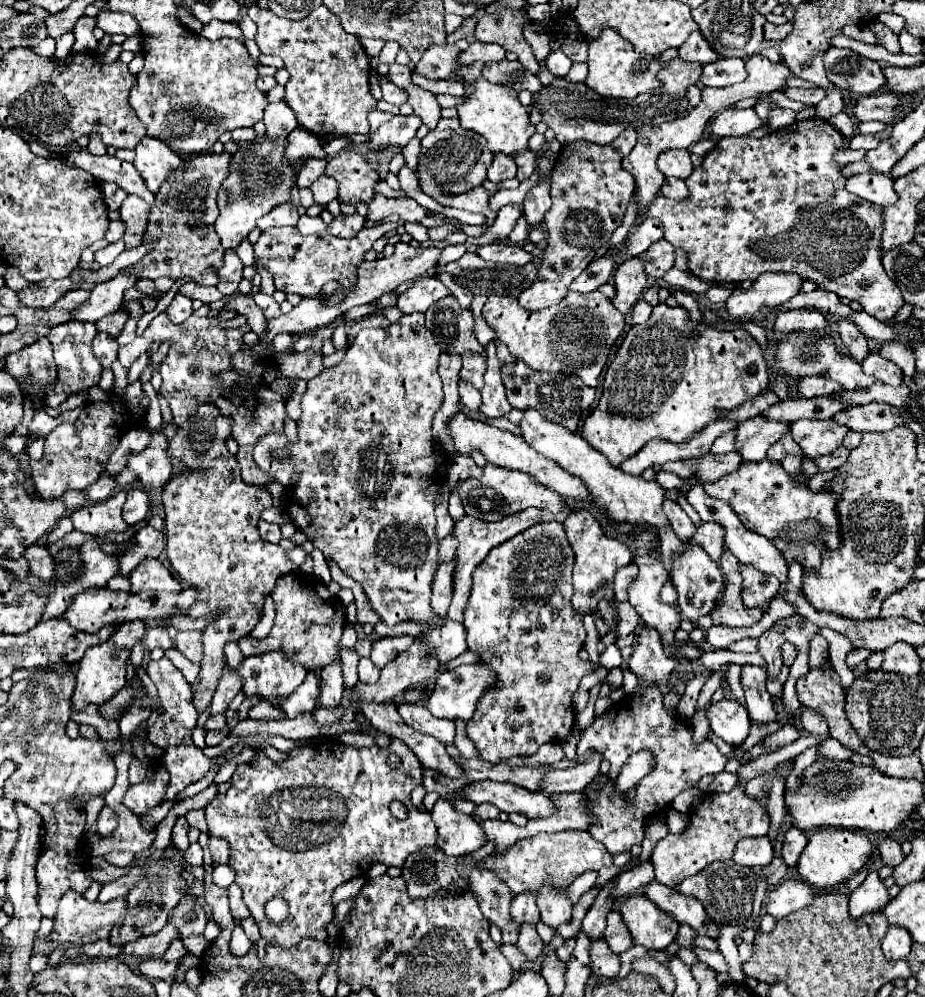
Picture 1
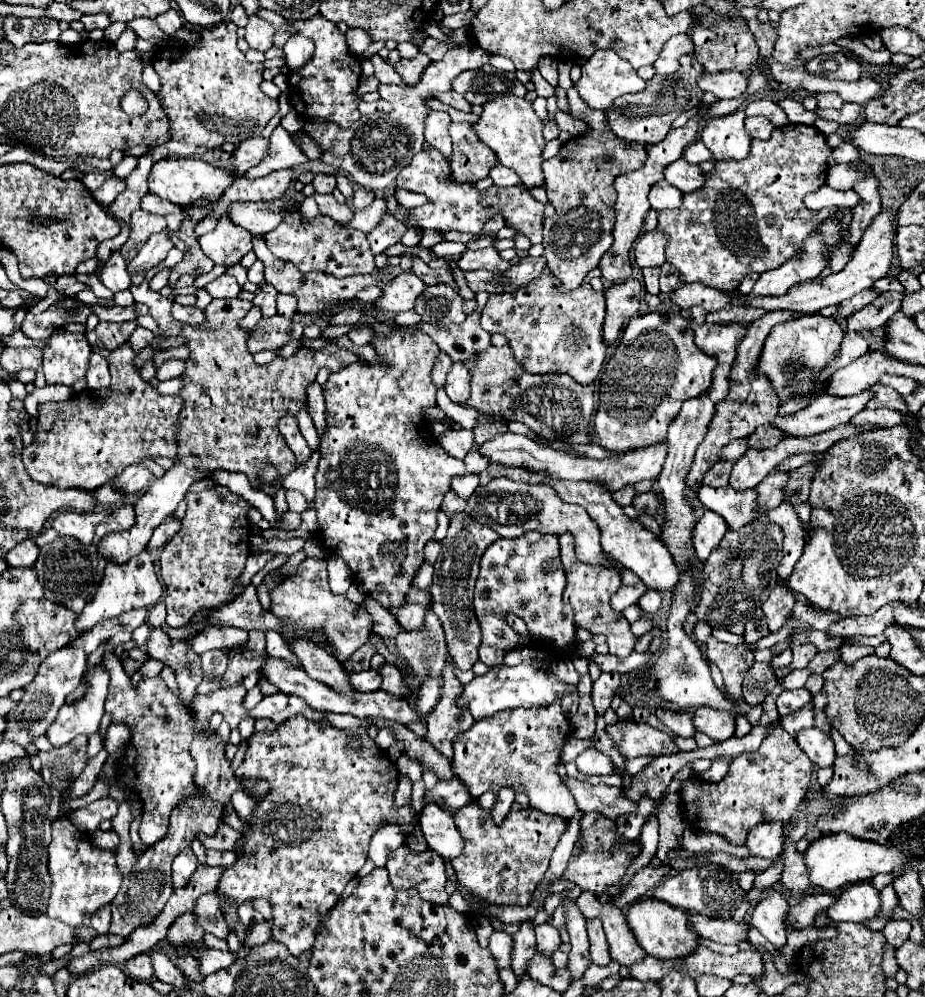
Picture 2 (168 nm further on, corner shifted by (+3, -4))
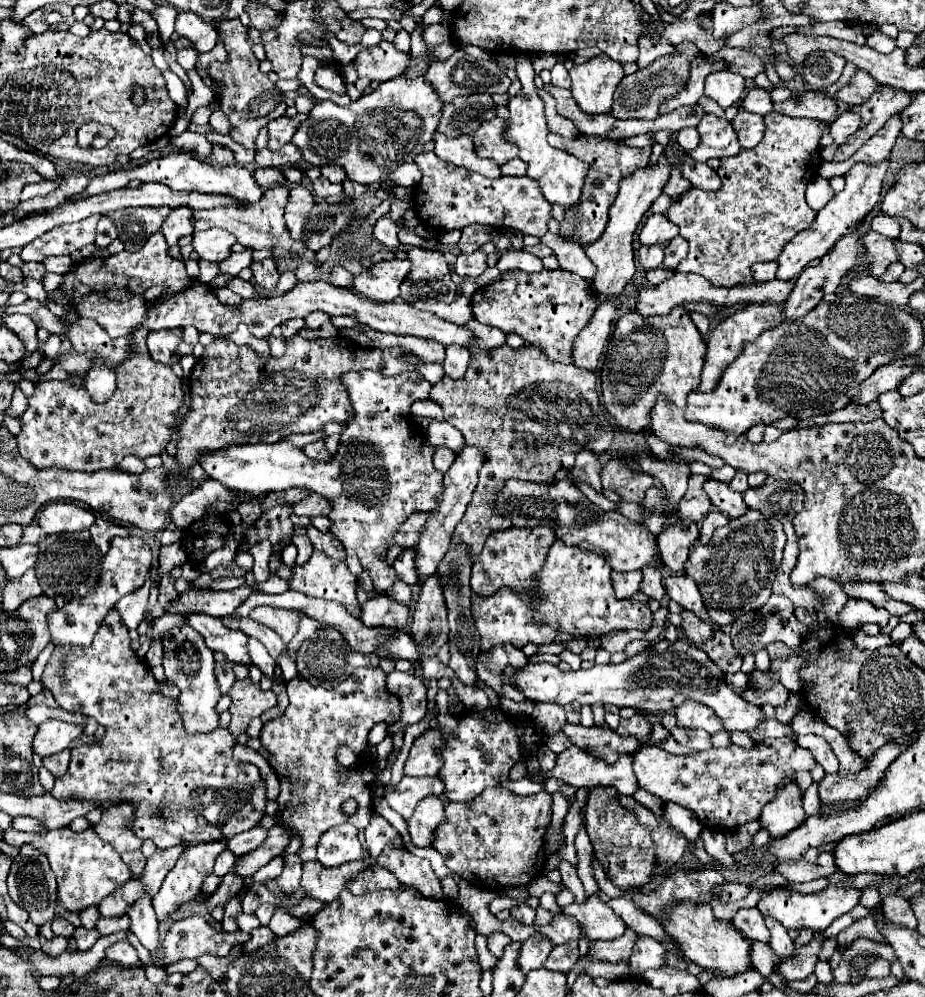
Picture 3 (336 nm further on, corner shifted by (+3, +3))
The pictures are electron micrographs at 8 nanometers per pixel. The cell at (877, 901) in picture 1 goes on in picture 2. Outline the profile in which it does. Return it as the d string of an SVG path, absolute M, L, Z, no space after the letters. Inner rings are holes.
M854 883L846 887L840 895L840 899L828 907L828 915L834 923L852 921L852 923L864 923L878 915L882 907L880 891L870 883Z

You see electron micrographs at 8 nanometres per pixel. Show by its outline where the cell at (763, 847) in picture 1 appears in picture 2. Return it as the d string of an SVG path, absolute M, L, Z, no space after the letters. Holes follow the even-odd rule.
M762 823L750 831L746 847L752 857L776 859L782 853L782 823Z

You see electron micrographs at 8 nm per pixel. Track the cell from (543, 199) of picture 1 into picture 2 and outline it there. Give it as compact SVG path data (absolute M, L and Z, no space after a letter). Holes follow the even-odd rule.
M434 147L430 149L422 149L420 153L416 153L410 161L410 165L406 165L398 177L396 177L396 185L414 193L424 193L430 203L422 205L422 207L414 207L414 209L406 209L406 207L398 207L394 217L400 221L406 221L410 227L420 229L420 231L464 231L464 233L478 233L482 229L482 225L493 217L494 214L501 213L506 219L506 223L514 229L518 229L520 233L524 233L532 243L542 243L542 221L544 221L544 205L538 203L534 197L528 192L523 185L515 185L512 187L502 188L493 185L488 193L480 193L474 185L456 185L456 183L448 183L448 161L444 159L444 155L440 155L440 151L436 151Z

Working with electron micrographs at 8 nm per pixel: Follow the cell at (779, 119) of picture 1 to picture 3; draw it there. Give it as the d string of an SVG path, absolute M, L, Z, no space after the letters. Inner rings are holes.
M740 110L740 114L732 120L732 124L738 134L742 150L758 146L758 142L764 136L764 118L760 114L750 114L746 110Z

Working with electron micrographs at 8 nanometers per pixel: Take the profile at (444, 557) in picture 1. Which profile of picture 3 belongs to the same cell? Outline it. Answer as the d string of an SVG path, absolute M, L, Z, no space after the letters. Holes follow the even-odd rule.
M400 580L390 588L390 590L386 590L384 592L390 600L394 600L394 602L400 602L400 604L410 604L410 598L412 598L412 586L408 586L408 584L402 584Z

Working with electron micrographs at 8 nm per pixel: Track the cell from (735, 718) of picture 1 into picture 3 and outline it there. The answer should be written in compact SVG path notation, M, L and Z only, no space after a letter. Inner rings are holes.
M686 700L686 704L674 710L674 714L680 728L706 730L708 734L716 734L718 730L722 730L722 724L718 724L718 716L714 716L710 708L706 708L704 704L698 704L696 700Z

